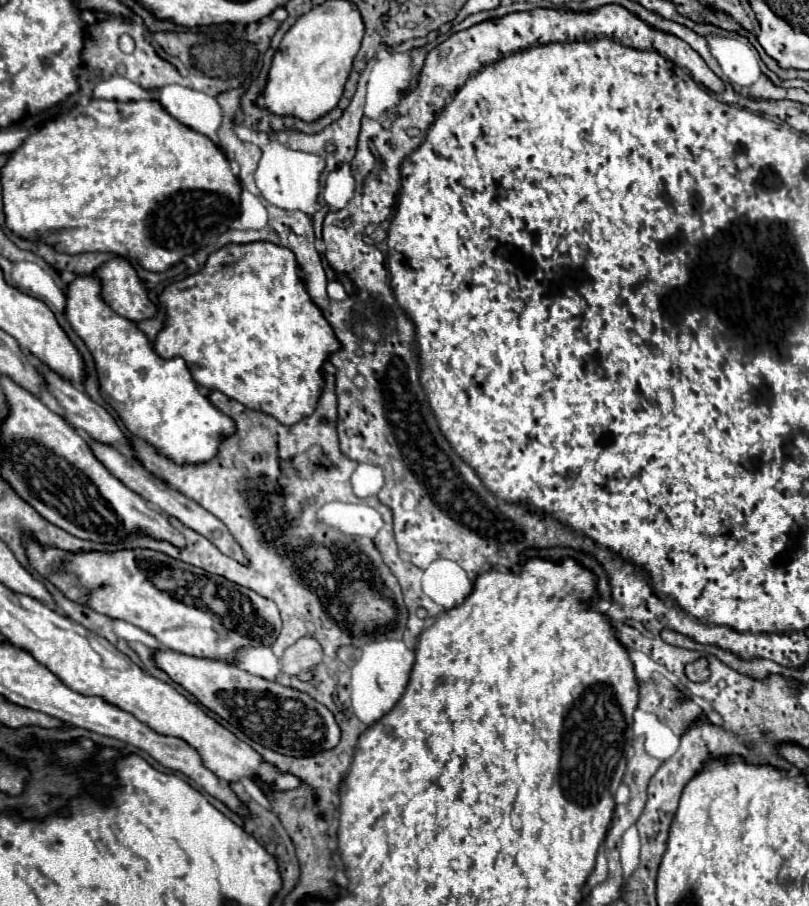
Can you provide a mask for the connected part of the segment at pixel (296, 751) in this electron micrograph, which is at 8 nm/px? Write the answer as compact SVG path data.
M169 648L157 650L153 660L157 668L161 668L175 684L193 694L207 710L215 712L225 722L239 728L247 738L265 748L287 756L313 756L339 744L341 730L333 714L307 692L253 676L227 660L195 658Z

